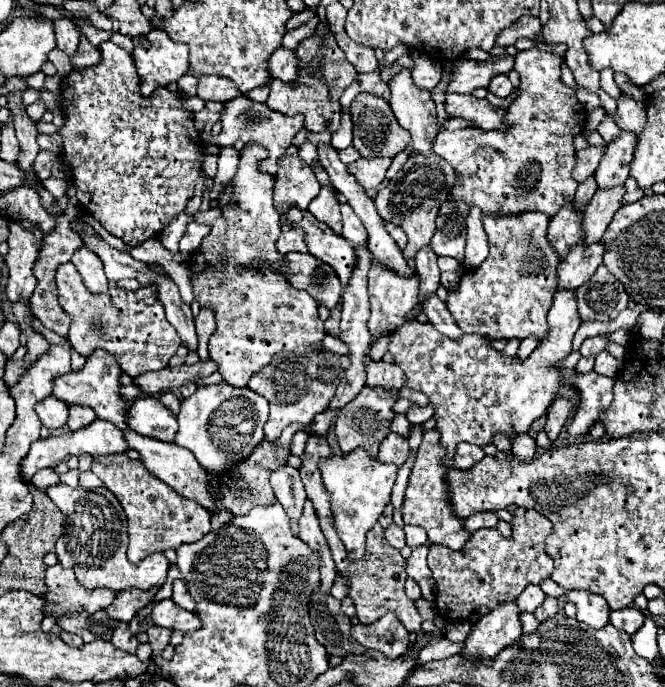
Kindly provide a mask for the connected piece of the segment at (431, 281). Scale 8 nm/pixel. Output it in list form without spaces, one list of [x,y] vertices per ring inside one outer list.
[[[427,244],[421,252],[417,252],[415,262],[417,262],[415,272],[417,272],[419,280],[421,280],[421,284],[419,284],[419,304],[417,304],[417,306],[409,312],[407,320],[411,320],[411,318],[415,318],[415,316],[417,316],[417,312],[419,312],[419,308],[421,308],[423,298],[425,298],[427,294],[435,292],[435,290],[437,290],[437,286],[439,286],[439,266],[437,266],[437,254],[433,252],[431,244]]]

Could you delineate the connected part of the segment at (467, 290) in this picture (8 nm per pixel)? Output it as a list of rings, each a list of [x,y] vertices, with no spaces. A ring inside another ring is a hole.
[[[525,212],[509,218],[493,218],[483,214],[483,226],[489,236],[489,256],[485,262],[461,276],[459,288],[447,294],[447,308],[455,318],[457,326],[465,334],[485,334],[491,338],[525,338],[535,334],[539,340],[547,336],[547,312],[553,304],[557,288],[557,264],[559,256],[547,240],[549,216],[541,212]]]

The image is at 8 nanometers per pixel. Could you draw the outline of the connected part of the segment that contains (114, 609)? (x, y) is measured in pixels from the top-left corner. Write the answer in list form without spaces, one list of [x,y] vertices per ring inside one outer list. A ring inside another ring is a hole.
[[[121,590],[121,592],[115,594],[113,604],[109,608],[105,608],[105,612],[113,620],[131,622],[131,618],[137,614],[137,610],[143,608],[151,600],[153,600],[151,592],[143,592],[143,590]]]

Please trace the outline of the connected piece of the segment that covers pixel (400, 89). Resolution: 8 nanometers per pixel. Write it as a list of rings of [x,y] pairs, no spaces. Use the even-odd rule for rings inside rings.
[[[401,70],[401,72],[389,82],[389,88],[391,88],[391,100],[389,100],[391,110],[393,110],[395,118],[397,118],[397,122],[401,124],[401,128],[405,128],[405,130],[411,134],[411,138],[413,138],[413,150],[415,150],[417,154],[431,156],[431,144],[433,144],[433,140],[435,140],[435,136],[437,136],[439,130],[461,130],[461,128],[471,126],[471,124],[469,124],[467,120],[463,120],[463,118],[449,118],[449,120],[445,120],[445,124],[441,124],[441,122],[437,120],[435,102],[433,102],[433,98],[431,98],[431,92],[417,88],[417,86],[413,84],[413,80],[411,80],[411,72],[409,72],[409,70]]]

